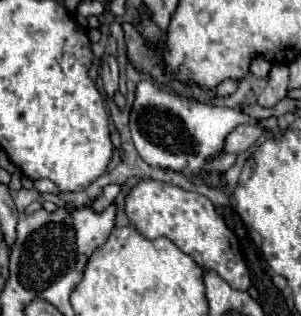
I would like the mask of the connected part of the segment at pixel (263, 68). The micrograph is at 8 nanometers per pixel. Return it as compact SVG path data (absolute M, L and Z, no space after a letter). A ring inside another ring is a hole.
M254 58L254 60L250 62L250 72L252 72L254 76L268 76L268 72L270 72L270 62L266 62L264 58Z

